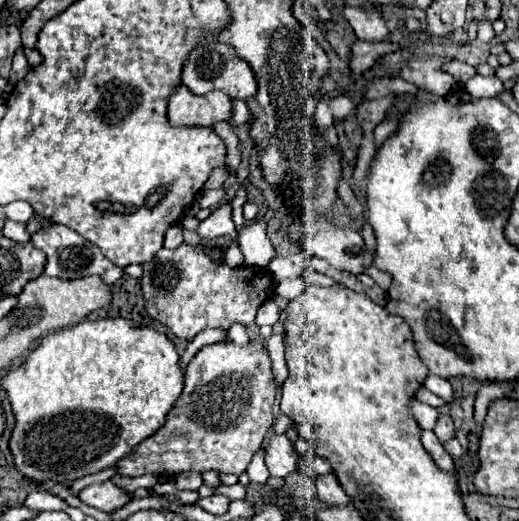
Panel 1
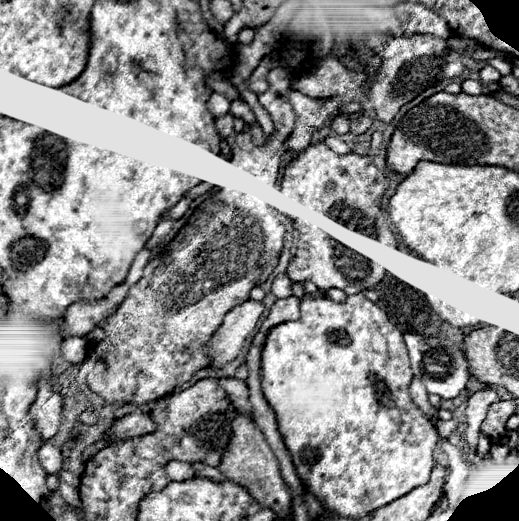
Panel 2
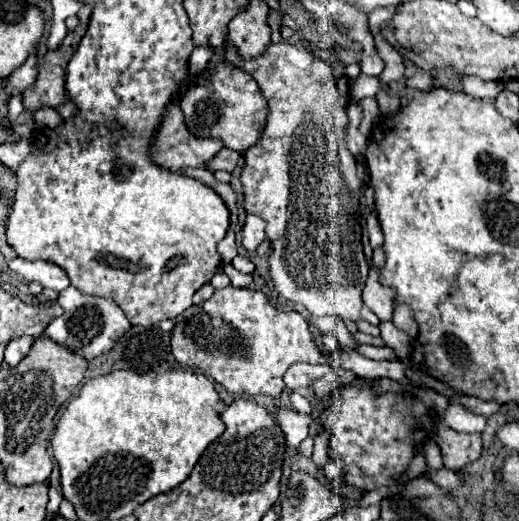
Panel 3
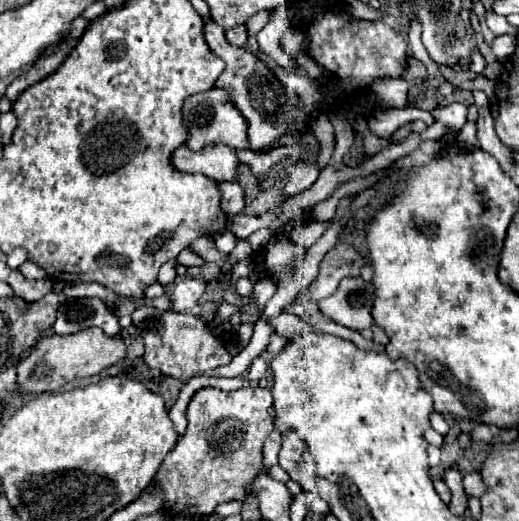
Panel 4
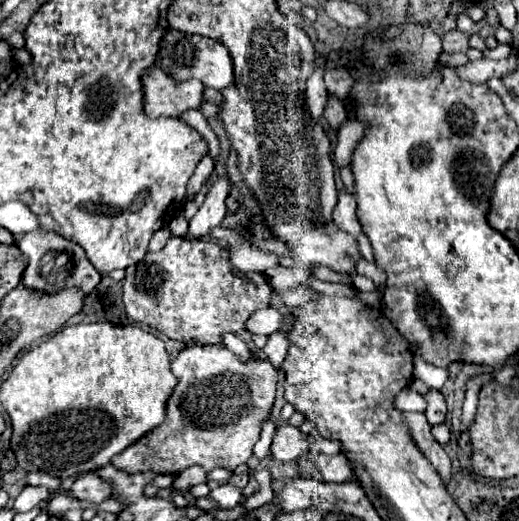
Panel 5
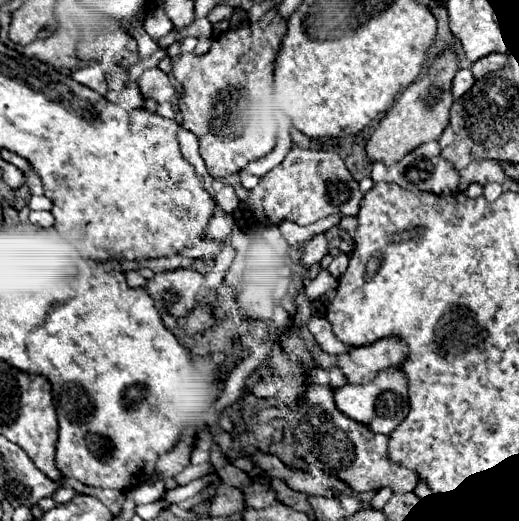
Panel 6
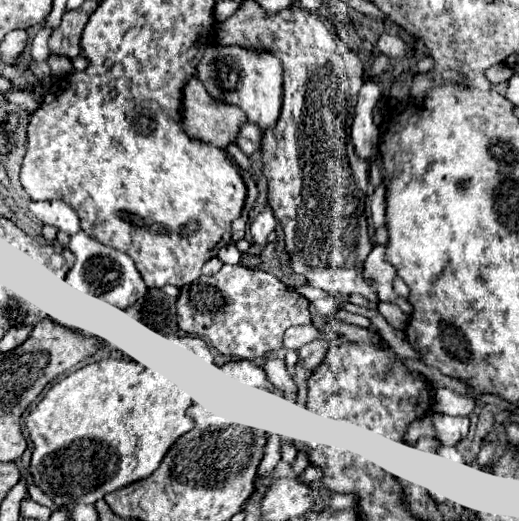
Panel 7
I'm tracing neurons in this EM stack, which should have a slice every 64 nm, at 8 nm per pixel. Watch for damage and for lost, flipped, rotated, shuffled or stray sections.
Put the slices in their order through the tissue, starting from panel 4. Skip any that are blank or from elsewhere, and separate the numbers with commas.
4, 6, 1, 5, 7, 3, 2

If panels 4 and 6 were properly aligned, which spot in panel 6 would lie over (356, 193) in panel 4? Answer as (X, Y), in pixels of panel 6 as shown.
(210, 396)

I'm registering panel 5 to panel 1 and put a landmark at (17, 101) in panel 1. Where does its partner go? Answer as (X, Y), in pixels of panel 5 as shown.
(5, 99)

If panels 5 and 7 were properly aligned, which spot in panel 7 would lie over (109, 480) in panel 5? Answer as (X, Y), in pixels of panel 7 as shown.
(107, 516)

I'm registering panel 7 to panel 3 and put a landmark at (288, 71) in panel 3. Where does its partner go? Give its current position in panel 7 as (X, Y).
(304, 42)

